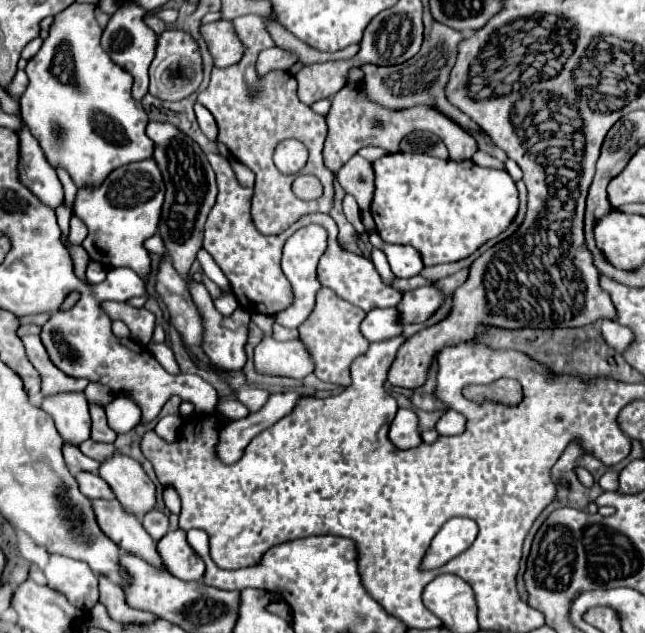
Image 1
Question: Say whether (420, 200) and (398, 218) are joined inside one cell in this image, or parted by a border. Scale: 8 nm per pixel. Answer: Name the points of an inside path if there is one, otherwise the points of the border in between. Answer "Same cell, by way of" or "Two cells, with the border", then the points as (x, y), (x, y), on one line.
Same cell, by way of (412, 211)

